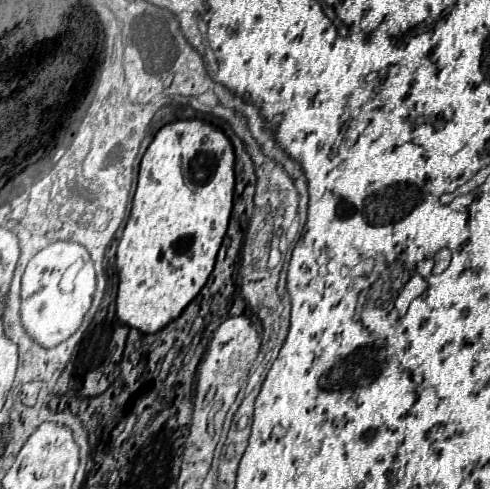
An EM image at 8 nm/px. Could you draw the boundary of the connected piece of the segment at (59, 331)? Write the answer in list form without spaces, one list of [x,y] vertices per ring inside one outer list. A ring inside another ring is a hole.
[[[54,241],[42,251],[38,251],[24,275],[22,275],[22,307],[20,307],[20,317],[22,325],[28,331],[28,335],[40,343],[42,347],[54,347],[62,341],[66,341],[82,323],[82,317],[90,309],[92,295],[96,289],[96,275],[94,275],[94,263],[90,259],[90,253],[80,245],[80,243],[70,243],[70,241]]]

